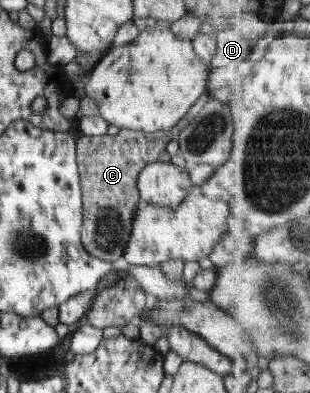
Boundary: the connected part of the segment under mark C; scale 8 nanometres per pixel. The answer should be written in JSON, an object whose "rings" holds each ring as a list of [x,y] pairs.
{"rings":[[[123,128],[116,135],[76,138],[76,163],[82,191],[81,243],[89,254],[120,262],[133,226],[133,214],[141,202],[137,178],[149,164],[159,160],[165,145],[175,139],[171,130],[143,132]]]}

